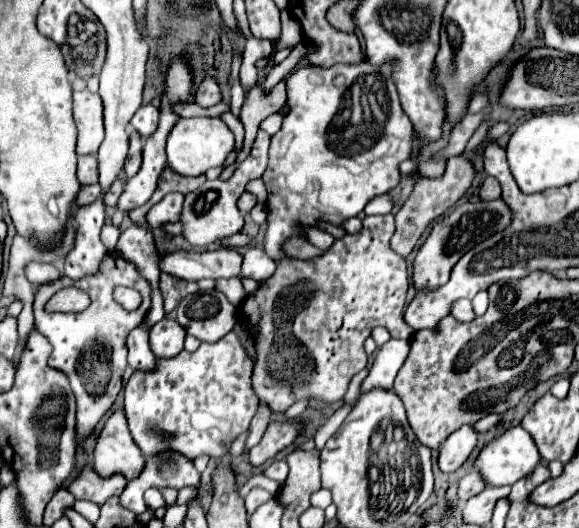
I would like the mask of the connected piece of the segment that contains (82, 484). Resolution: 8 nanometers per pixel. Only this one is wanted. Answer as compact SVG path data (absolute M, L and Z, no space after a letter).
M84 466L66 486L66 490L76 500L90 500L102 506L110 496L122 494L126 488L126 478L122 474L112 474L110 478L102 478L92 466Z

